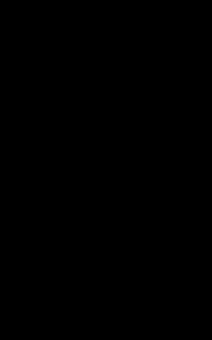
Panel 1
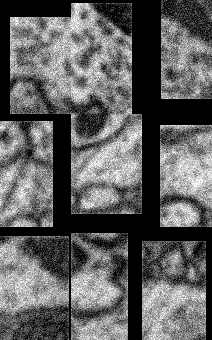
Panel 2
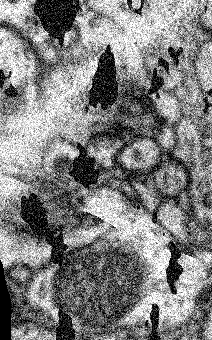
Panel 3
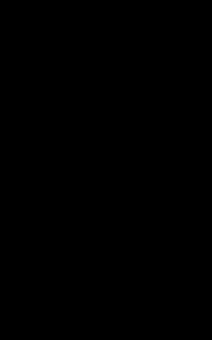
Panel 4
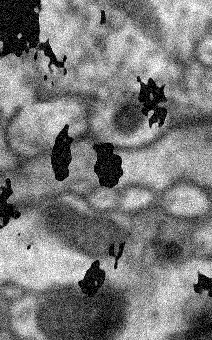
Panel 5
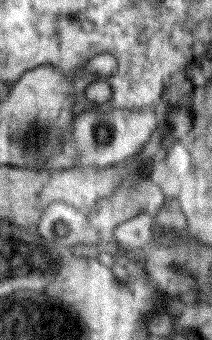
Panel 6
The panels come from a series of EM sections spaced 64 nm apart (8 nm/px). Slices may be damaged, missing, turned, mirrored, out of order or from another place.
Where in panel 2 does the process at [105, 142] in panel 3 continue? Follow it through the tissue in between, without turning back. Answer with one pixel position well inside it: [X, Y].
[95, 199]

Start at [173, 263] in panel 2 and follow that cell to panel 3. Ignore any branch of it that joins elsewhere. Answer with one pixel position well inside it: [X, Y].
[171, 178]

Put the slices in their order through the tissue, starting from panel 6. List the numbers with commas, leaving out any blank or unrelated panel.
6, 3, 5, 2

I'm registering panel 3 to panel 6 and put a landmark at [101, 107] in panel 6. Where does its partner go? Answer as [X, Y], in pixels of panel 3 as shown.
[72, 53]

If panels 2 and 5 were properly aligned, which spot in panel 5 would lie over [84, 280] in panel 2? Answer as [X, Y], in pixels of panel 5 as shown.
[133, 266]

